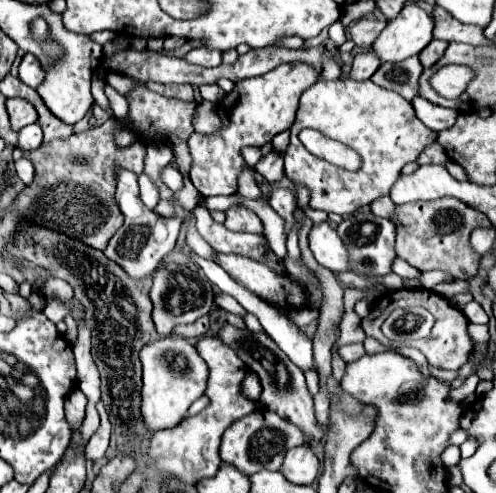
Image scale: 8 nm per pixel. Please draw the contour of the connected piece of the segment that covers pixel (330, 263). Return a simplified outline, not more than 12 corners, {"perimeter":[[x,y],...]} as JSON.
{"perimeter":[[329,222],[311,228],[309,248],[321,266],[349,270],[345,244]]}

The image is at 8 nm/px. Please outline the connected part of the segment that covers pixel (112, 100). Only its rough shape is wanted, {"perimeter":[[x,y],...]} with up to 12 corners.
{"perimeter":[[105,86],[115,116],[129,126],[127,98]]}

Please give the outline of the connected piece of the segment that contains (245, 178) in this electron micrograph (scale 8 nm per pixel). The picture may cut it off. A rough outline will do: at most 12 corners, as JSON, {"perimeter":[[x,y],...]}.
{"perimeter":[[253,168],[241,172],[237,192],[247,199],[262,197]]}

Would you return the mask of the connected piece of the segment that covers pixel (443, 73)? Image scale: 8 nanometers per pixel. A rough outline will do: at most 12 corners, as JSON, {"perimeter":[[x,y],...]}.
{"perimeter":[[443,66],[430,83],[439,96],[457,98],[473,72]]}

